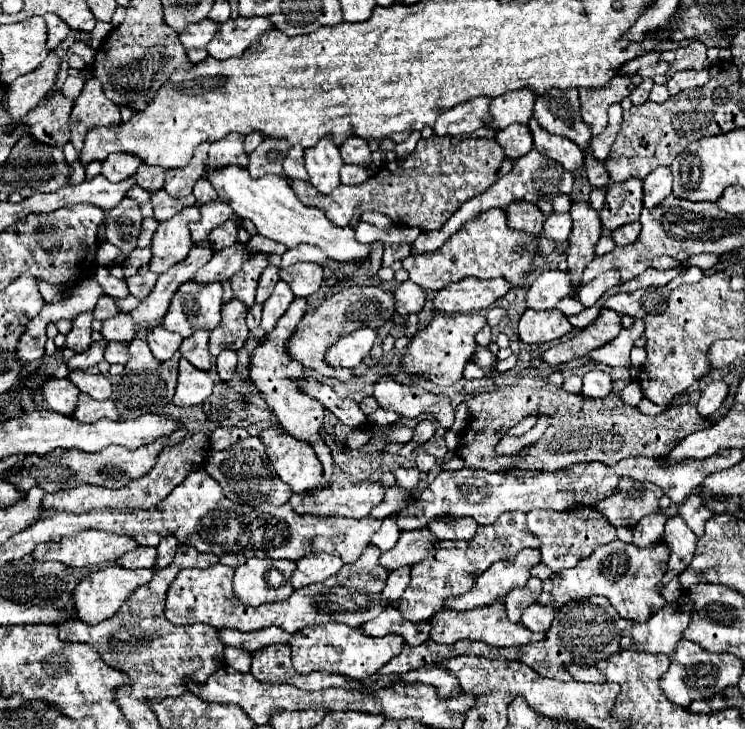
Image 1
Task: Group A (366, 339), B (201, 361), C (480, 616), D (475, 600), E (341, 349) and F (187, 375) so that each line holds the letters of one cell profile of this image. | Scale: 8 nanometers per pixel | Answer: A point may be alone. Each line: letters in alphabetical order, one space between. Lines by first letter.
A E
B
C
D
F

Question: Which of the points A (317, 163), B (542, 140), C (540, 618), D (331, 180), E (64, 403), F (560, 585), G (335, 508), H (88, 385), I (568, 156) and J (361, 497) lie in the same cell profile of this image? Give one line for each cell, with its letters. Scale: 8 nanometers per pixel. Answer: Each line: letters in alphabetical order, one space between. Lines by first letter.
A D
B I
C
E
F
G J
H

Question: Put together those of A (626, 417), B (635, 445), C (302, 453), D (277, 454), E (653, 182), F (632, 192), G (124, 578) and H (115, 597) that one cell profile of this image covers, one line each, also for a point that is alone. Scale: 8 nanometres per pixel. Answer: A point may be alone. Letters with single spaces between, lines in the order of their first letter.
A B
C D
E
F
G H

